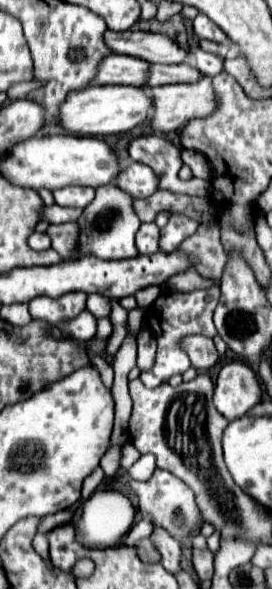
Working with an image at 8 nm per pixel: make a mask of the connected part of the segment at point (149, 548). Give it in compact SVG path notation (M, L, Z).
M151 538L139 540L139 542L135 544L135 548L137 548L137 556L141 556L141 560L161 564L161 554L159 554L159 550L155 548L155 544L151 542Z

